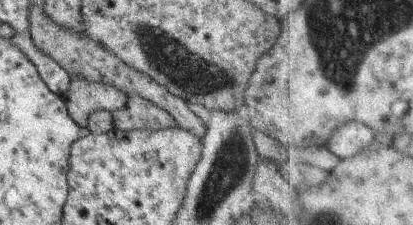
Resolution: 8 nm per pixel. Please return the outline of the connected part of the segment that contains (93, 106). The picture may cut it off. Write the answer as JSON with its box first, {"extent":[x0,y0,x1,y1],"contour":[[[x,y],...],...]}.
{"extent":[61,76,126,128],"contour":[[[74,76],[70,77],[69,89],[61,95],[66,105],[67,113],[85,128],[88,115],[93,110],[108,112],[122,108],[126,95],[114,87],[96,82],[84,82]]]}

